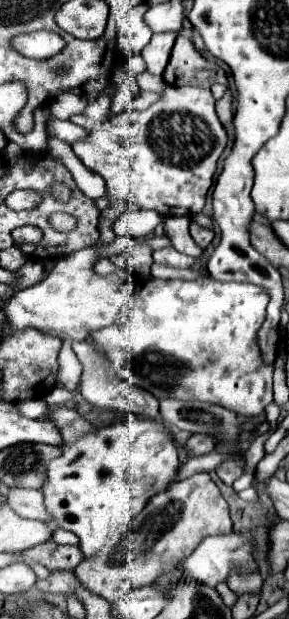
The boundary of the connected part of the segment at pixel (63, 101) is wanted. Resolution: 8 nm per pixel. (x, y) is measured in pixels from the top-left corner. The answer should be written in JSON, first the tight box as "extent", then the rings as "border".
{"extent":[49,93,88,119],"border":[[[61,93],[59,97],[53,99],[53,103],[49,105],[51,115],[55,115],[57,119],[69,119],[75,113],[83,113],[83,109],[87,107],[88,100],[81,95],[73,95],[73,93]]]}

